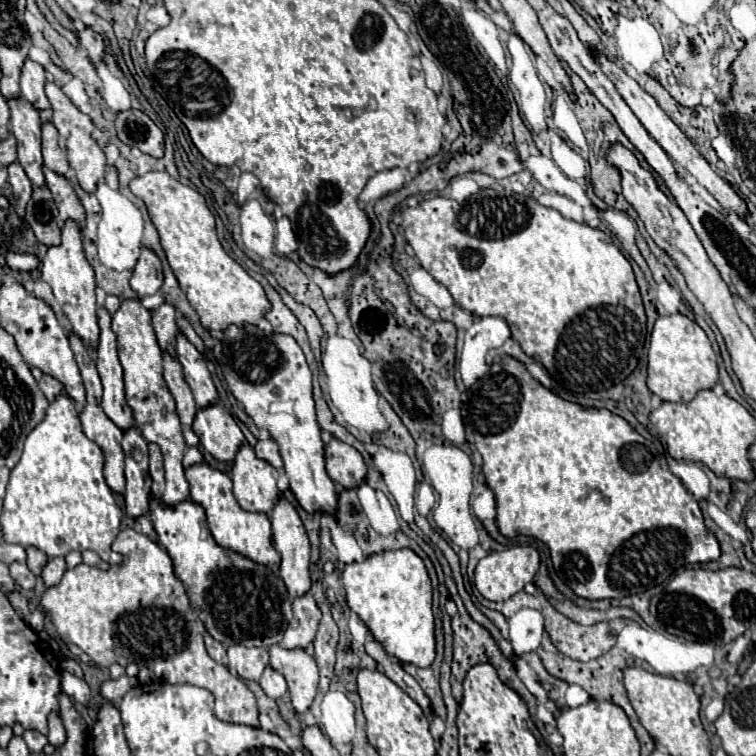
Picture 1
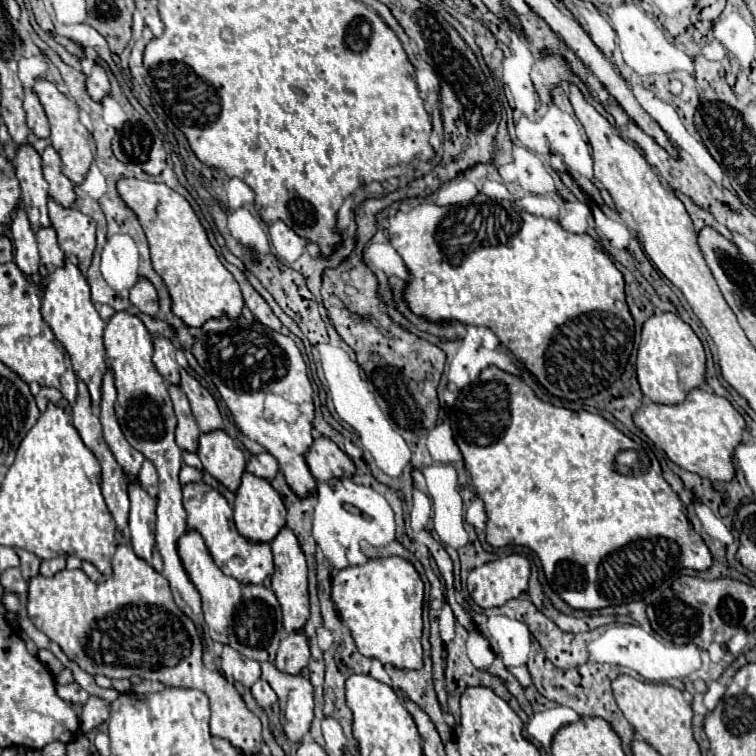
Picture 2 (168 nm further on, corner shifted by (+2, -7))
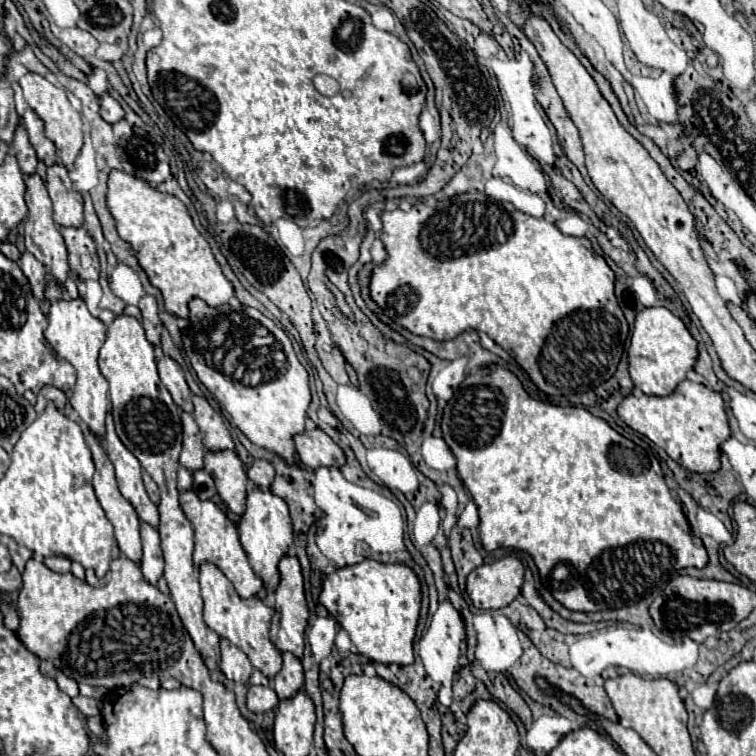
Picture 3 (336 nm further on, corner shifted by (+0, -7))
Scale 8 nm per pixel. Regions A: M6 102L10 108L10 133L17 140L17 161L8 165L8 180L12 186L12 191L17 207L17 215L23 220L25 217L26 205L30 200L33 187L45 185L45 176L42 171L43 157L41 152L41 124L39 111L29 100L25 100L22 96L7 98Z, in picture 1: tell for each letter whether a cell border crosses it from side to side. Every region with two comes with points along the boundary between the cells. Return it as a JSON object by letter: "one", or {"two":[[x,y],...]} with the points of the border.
{"A":{"two":[[17,160],[25,173],[33,186]]}}

